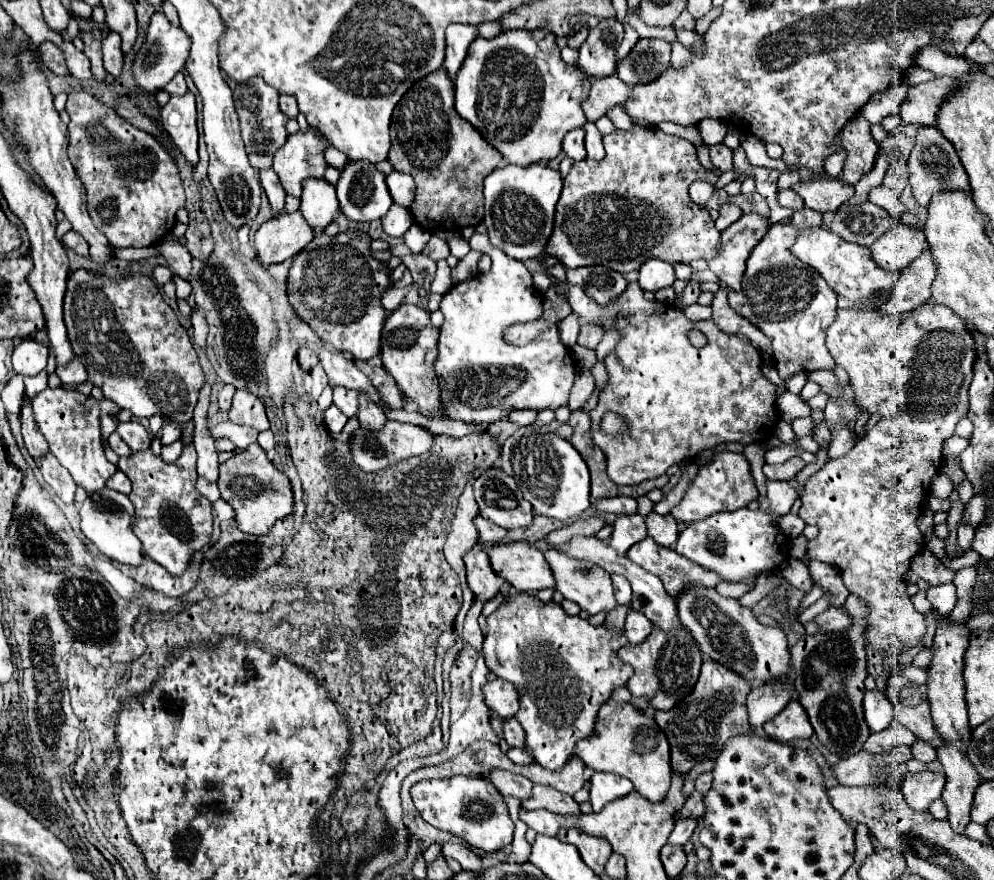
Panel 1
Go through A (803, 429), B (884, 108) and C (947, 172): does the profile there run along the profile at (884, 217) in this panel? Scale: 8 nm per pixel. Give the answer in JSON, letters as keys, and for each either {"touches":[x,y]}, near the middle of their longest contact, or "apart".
{"A":"apart","B":"apart","C":"apart"}

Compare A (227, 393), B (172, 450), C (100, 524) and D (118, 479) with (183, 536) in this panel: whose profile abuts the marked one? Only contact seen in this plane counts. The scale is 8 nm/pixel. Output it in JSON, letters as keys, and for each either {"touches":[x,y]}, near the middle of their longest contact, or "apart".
{"A":"apart","B":{"touches":[175,461]},"C":{"touches":[133,525]},"D":{"touches":[128,479]}}

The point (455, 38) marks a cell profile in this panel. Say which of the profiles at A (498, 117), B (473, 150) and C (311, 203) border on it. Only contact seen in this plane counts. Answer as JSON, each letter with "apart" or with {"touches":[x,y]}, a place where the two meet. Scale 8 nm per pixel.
{"A":{"touches":[466,56]},"B":{"touches":[447,73]},"C":"apart"}

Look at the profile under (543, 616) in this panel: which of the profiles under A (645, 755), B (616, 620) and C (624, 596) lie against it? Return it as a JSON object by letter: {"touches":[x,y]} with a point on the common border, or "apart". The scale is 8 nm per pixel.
{"A":{"touches":[593,727]},"B":{"touches":[612,628]},"C":"apart"}

